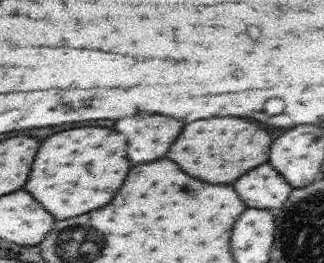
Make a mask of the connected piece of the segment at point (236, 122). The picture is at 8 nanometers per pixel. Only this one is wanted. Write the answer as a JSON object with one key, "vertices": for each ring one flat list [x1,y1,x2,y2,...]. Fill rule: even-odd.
{"vertices":[[207,118,185,124,177,142,169,148,167,158,175,160,181,170,195,178,225,184,235,182,251,168,265,164,269,160,269,146,269,132,259,128,255,122,247,122,243,118]]}

